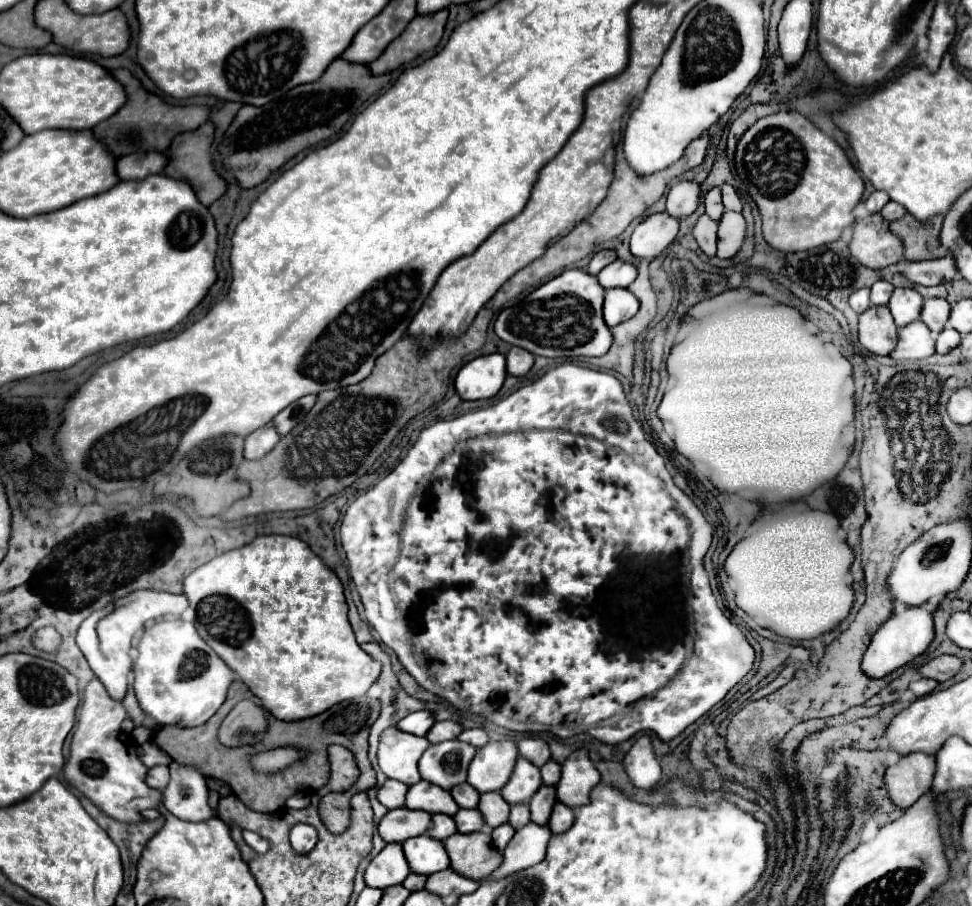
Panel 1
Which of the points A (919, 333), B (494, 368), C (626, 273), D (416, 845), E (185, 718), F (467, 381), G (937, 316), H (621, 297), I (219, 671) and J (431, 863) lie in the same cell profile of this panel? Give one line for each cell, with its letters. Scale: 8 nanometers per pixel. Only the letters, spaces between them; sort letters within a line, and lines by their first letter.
A
B F
C
D J
E I
G
H

